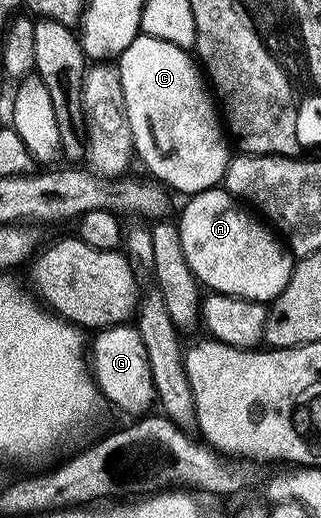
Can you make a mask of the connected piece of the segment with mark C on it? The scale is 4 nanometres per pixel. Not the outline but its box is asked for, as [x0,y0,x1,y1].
[118,34,229,185]

